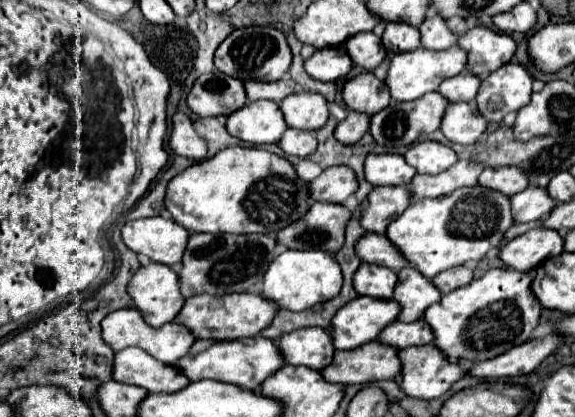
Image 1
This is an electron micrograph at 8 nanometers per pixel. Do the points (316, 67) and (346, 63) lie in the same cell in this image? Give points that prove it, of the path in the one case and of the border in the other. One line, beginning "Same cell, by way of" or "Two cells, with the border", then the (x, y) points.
Same cell, by way of (331, 70)

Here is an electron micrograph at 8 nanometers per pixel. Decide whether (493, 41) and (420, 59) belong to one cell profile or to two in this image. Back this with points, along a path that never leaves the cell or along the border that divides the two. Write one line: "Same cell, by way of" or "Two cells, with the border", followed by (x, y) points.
Two cells, with the border (457, 45), (457, 47), (460, 47), (461, 51), (465, 51), (465, 55), (467, 55), (465, 71)

